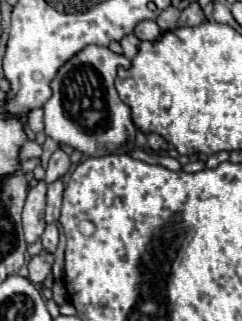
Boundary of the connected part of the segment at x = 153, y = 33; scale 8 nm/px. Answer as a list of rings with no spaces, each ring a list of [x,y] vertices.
[[[141,21],[141,25],[137,25],[137,29],[135,29],[135,35],[141,41],[155,41],[161,35],[161,29],[155,21]]]

